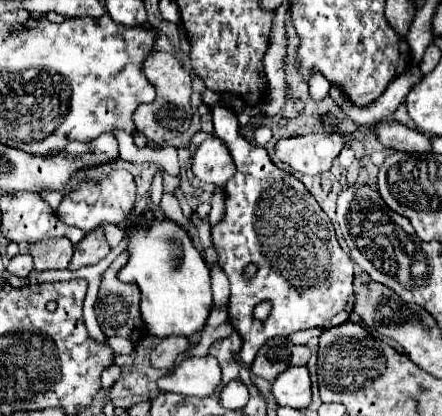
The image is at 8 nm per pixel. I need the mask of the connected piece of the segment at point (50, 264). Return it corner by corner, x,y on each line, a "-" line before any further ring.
54,238
46,242
30,244
30,254
34,258
34,270
64,270
74,254
74,246
68,238

